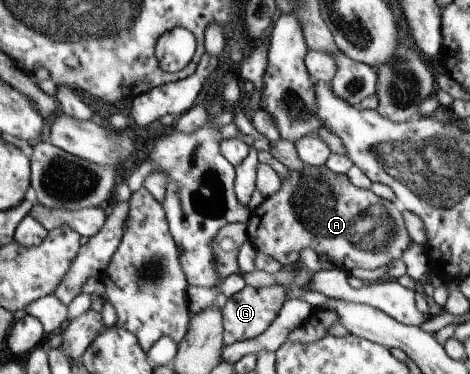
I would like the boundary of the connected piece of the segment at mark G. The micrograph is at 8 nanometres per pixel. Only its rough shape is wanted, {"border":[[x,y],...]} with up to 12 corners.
{"border":[[284,285],[244,287],[221,308],[223,346],[264,337]]}

